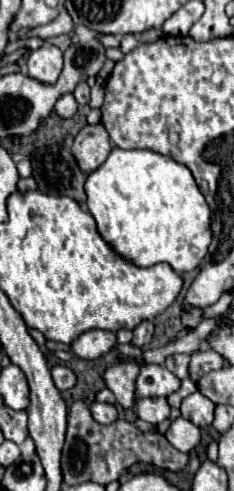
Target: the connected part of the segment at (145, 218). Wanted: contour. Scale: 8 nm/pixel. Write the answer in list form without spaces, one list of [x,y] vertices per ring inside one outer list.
[[[113,148],[109,158],[87,176],[85,192],[87,206],[97,222],[99,234],[115,248],[115,252],[129,258],[137,266],[167,262],[177,274],[183,274],[195,270],[205,258],[211,242],[211,210],[199,192],[191,170],[173,158],[151,150]]]

